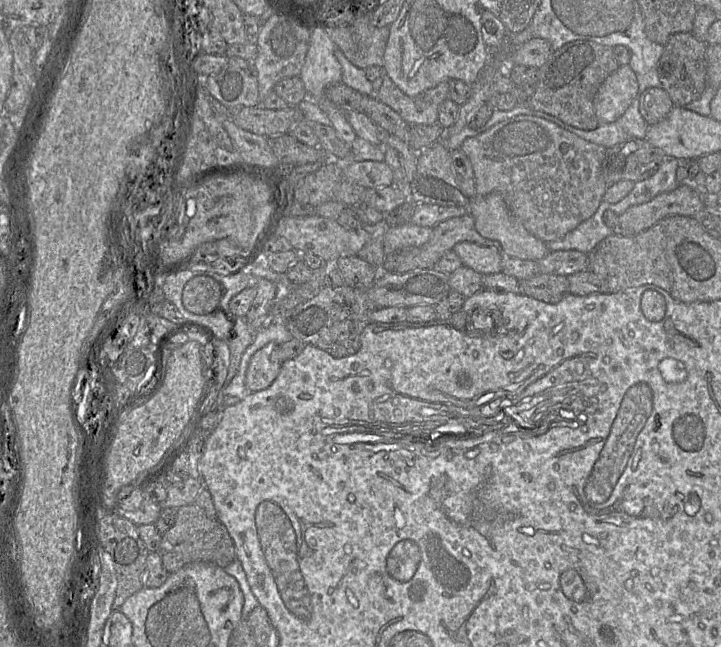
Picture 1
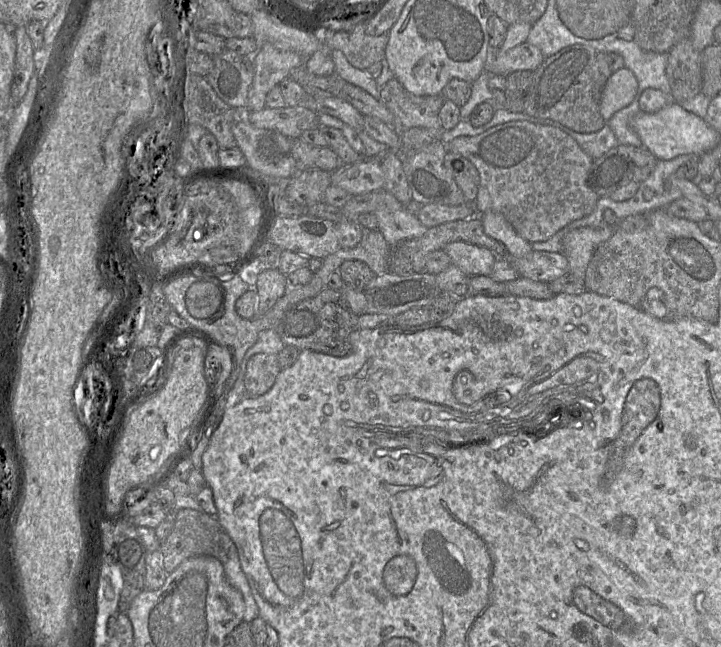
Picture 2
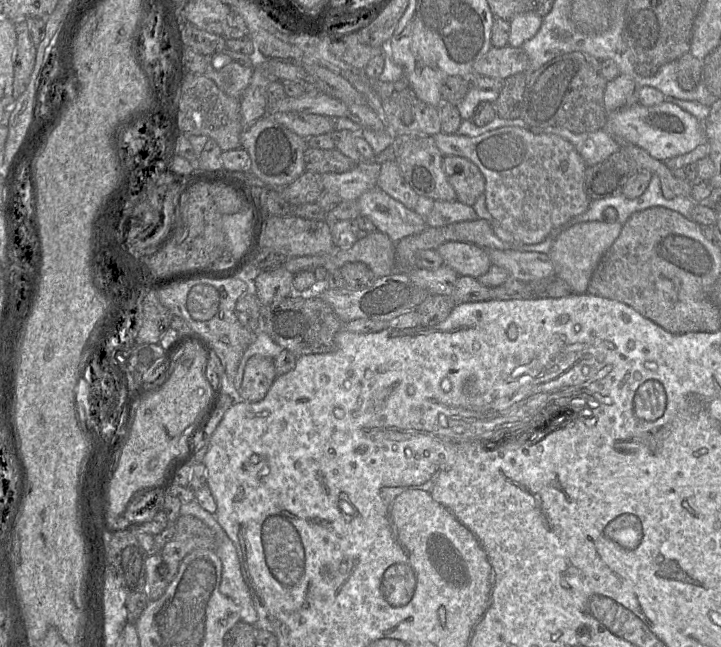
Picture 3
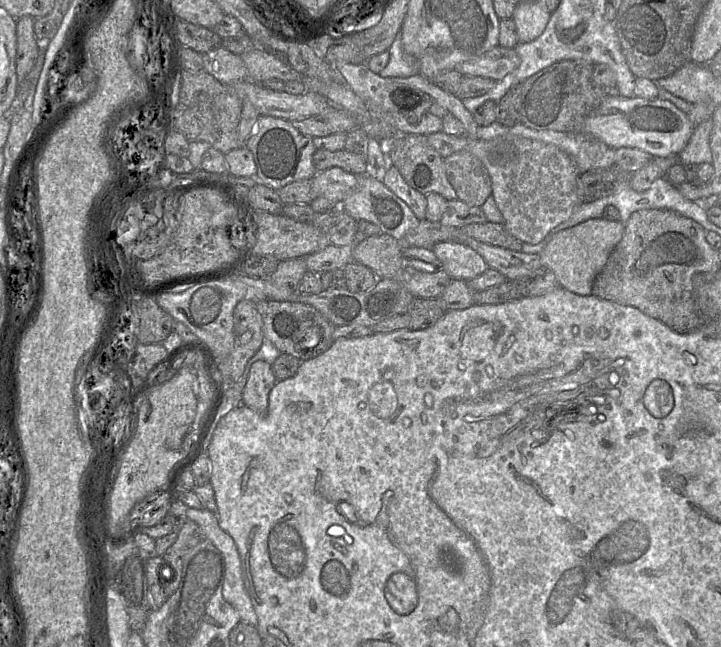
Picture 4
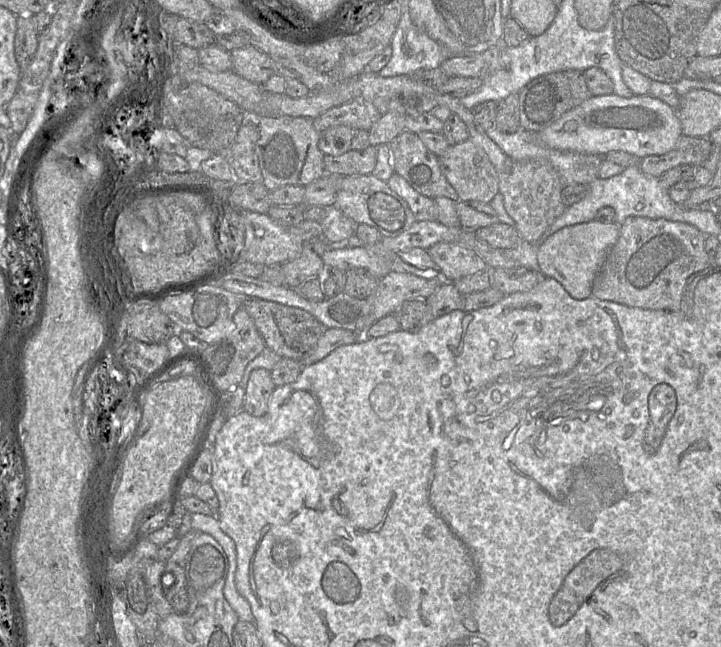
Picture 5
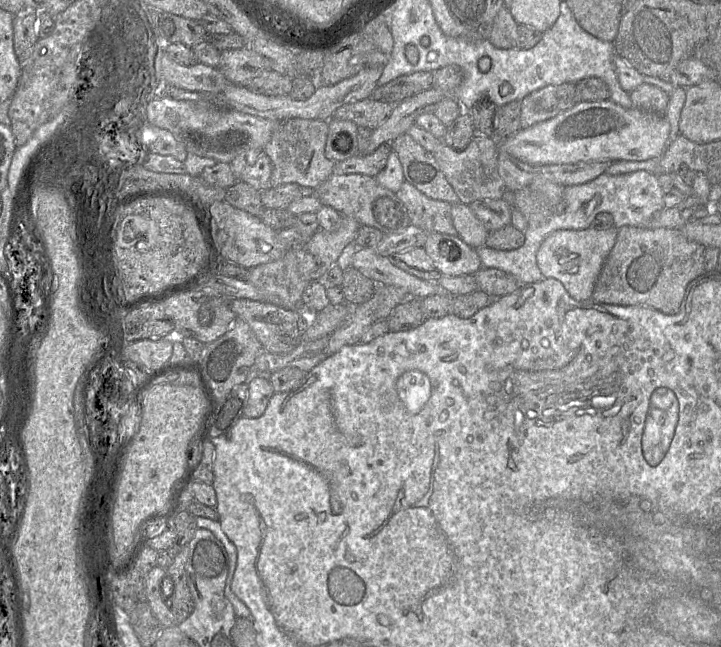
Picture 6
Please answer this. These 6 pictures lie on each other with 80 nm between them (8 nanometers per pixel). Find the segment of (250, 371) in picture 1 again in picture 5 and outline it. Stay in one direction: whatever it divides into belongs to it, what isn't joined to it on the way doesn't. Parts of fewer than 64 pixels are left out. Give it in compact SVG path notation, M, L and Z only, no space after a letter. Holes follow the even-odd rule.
M263 368L254 369L245 388L243 409L255 417L266 414L268 401L275 387L269 370Z

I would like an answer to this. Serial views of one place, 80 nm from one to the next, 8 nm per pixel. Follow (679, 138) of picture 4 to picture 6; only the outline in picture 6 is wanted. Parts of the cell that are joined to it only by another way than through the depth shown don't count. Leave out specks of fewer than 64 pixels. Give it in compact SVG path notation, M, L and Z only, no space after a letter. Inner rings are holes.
M612 100L580 101L557 116L531 127L519 129L515 134L498 140L498 152L504 151L523 162L538 164L573 164L580 161L630 160L645 161L661 157L669 145L670 124L665 115L624 108Z

